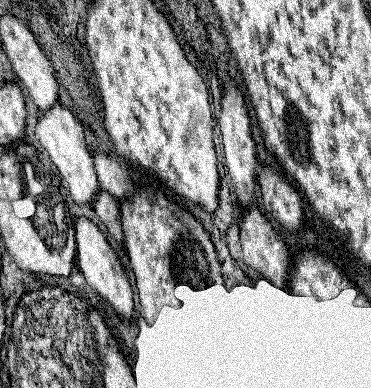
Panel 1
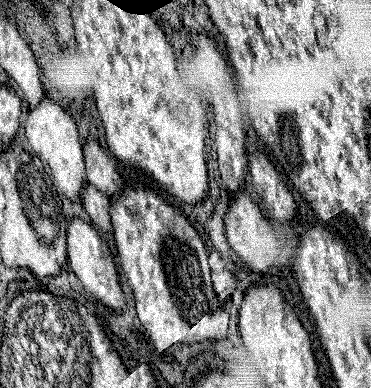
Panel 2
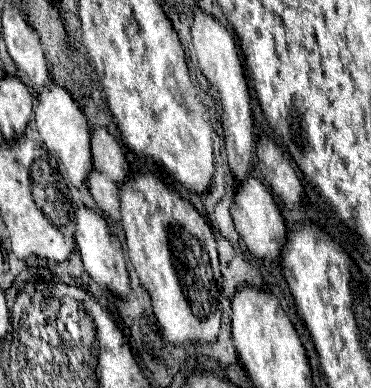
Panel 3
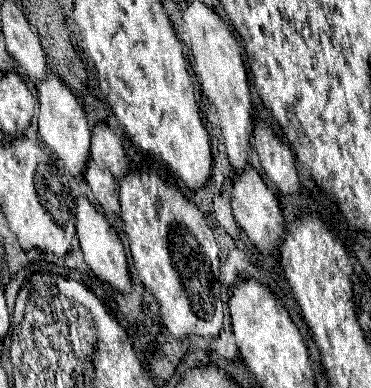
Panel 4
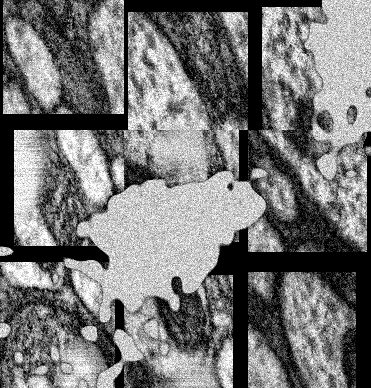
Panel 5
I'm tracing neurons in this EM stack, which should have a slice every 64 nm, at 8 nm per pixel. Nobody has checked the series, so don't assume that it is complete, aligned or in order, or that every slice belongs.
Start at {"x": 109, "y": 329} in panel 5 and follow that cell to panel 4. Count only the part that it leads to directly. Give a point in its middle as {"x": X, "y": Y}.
{"x": 104, "y": 253}

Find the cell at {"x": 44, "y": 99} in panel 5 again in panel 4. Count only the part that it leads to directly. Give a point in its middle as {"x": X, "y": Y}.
{"x": 24, "y": 45}

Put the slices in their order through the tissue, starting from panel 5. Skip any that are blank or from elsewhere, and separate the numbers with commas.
5, 1, 2, 3, 4

